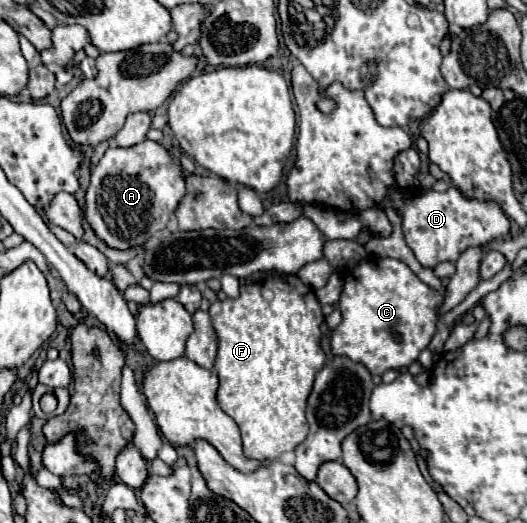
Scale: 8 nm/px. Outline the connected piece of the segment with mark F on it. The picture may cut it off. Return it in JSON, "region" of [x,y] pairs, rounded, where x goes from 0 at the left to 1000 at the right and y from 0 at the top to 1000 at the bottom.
{"region":[[[526,528],[514,532],[514,543],[507,535],[484,539],[476,547],[457,547],[457,562],[450,570],[435,570],[427,577],[408,577],[397,585],[397,604],[404,612],[404,627],[412,635],[412,654],[416,654],[416,673],[412,673],[412,688],[408,688],[408,715],[416,719],[416,750],[412,750],[412,765],[419,784],[438,795],[446,803],[446,811],[454,815],[457,837],[461,837],[461,868],[469,876],[480,880],[522,880],[529,876],[537,864],[560,860],[579,837],[583,837],[583,803],[579,803],[579,780],[583,780],[583,757],[590,750],[590,734],[598,727],[598,711],[605,711],[605,704],[613,704],[617,696],[617,673],[609,665],[609,620],[613,620],[613,597],[609,597],[609,581],[598,570],[598,558],[579,547],[564,528]]]}

